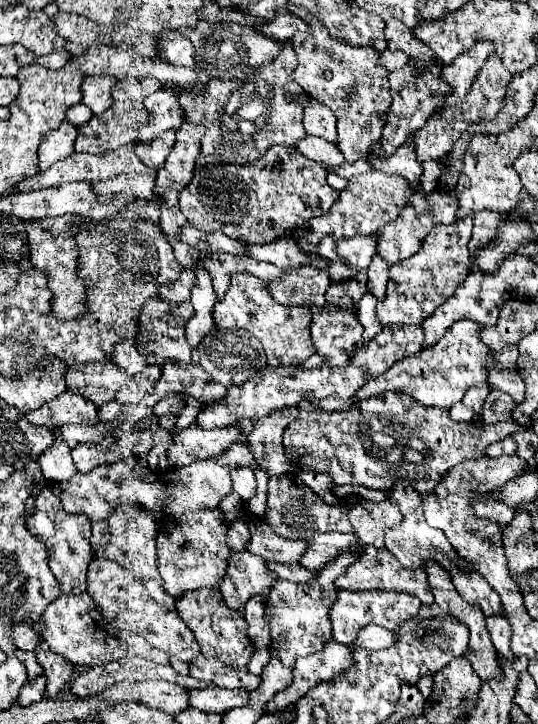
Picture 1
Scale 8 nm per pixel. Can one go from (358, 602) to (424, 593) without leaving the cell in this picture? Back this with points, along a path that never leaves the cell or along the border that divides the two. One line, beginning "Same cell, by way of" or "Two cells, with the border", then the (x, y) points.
Two cells, with the border (340, 590), (347, 590), (352, 592), (376, 590), (396, 591), (399, 593), (406, 593), (418, 597), (421, 600), (422, 604)

